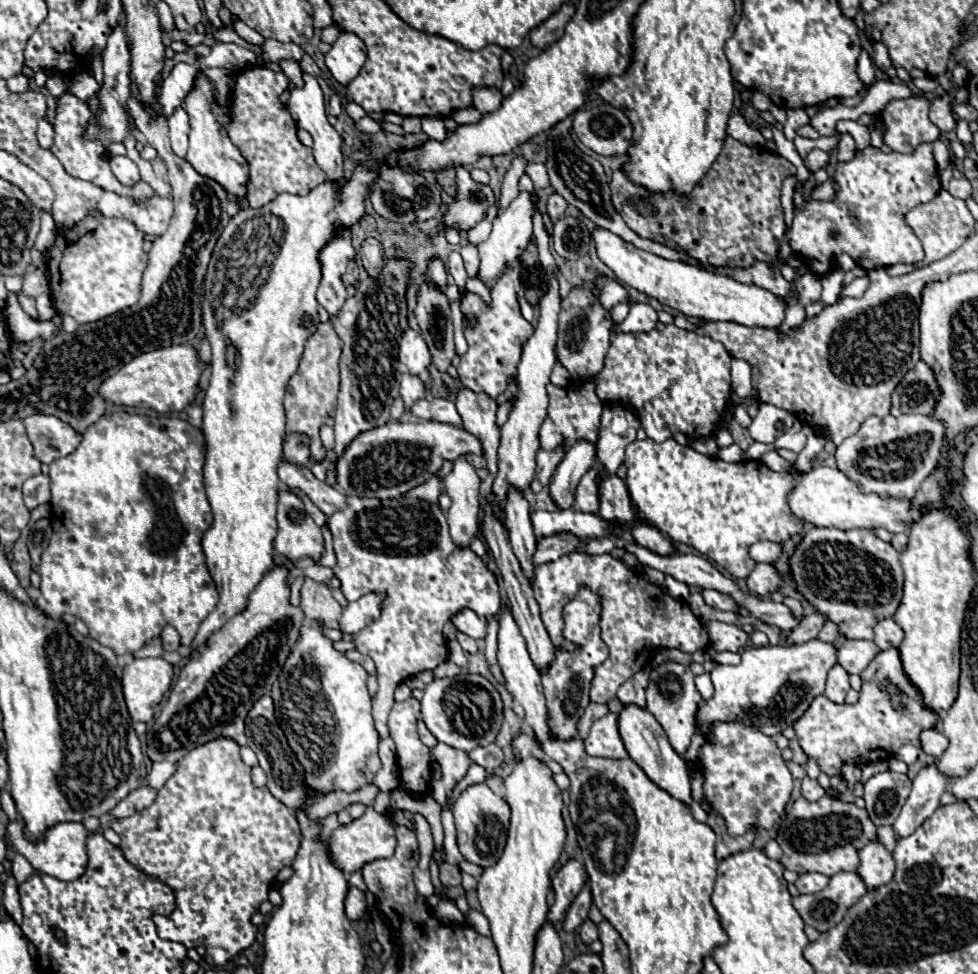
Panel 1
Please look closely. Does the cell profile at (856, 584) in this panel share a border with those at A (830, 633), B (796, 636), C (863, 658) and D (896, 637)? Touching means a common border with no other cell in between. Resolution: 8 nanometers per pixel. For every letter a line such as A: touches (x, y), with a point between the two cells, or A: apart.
A: touches (837, 627)
B: touches (822, 614)
C: touches (857, 638)
D: touches (876, 623)

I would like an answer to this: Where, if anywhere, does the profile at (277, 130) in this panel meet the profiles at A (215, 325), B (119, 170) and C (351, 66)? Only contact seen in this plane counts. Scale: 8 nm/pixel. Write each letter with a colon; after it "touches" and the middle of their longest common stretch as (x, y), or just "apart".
A: touches (282, 193)
B: apart
C: apart

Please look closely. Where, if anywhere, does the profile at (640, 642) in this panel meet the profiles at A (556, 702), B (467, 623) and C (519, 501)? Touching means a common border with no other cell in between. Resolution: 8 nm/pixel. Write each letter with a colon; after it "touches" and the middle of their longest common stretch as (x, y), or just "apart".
A: touches (575, 644)
B: apart
C: touches (534, 575)

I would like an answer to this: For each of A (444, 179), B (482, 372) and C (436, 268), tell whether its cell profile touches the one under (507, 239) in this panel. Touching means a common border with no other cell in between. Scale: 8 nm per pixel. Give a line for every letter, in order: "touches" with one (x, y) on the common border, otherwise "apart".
A: apart
B: touches (503, 272)
C: apart

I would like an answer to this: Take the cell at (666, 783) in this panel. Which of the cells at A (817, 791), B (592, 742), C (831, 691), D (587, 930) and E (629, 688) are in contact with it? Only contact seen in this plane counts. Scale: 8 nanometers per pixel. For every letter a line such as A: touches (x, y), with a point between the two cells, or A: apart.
A: apart
B: touches (621, 736)
C: apart
D: apart
E: touches (635, 705)

